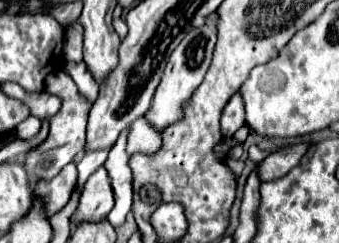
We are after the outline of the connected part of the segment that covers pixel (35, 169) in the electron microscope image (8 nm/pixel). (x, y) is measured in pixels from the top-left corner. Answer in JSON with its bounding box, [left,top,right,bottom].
[23,70,91,179]

